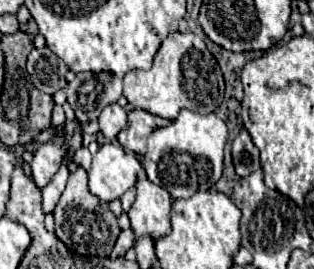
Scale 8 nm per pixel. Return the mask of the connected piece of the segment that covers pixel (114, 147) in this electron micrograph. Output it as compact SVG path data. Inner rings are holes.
M104 144L92 158L88 188L104 202L116 200L136 184L136 174L140 168L138 158L128 156L120 144Z

